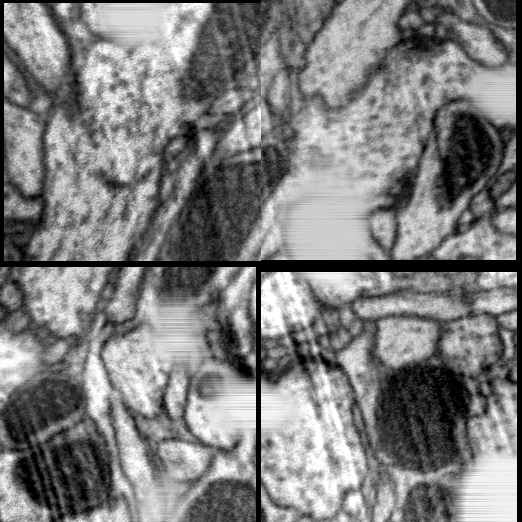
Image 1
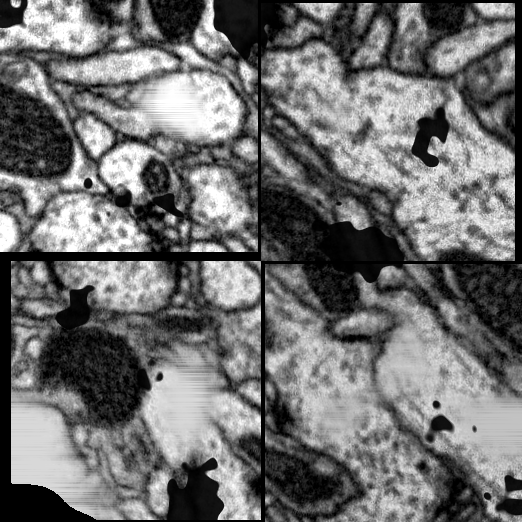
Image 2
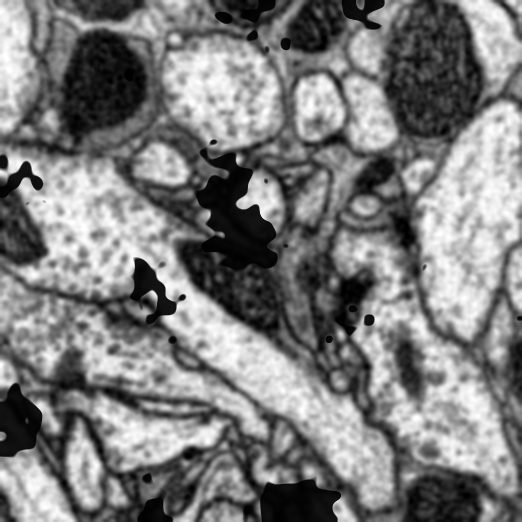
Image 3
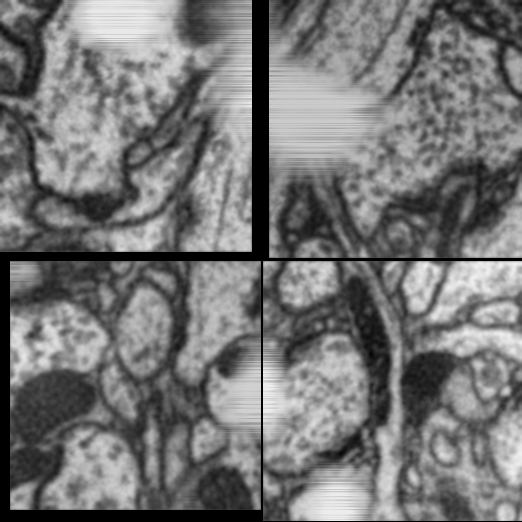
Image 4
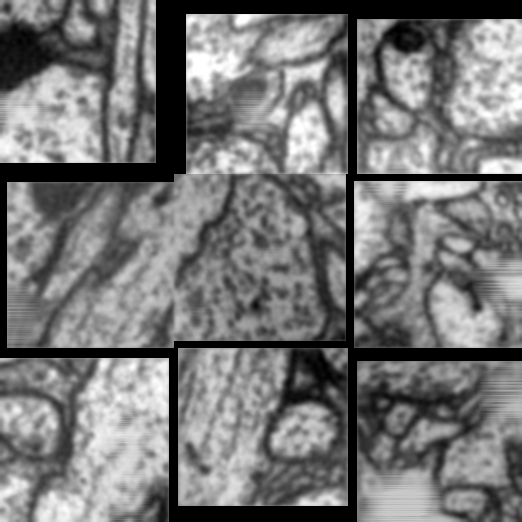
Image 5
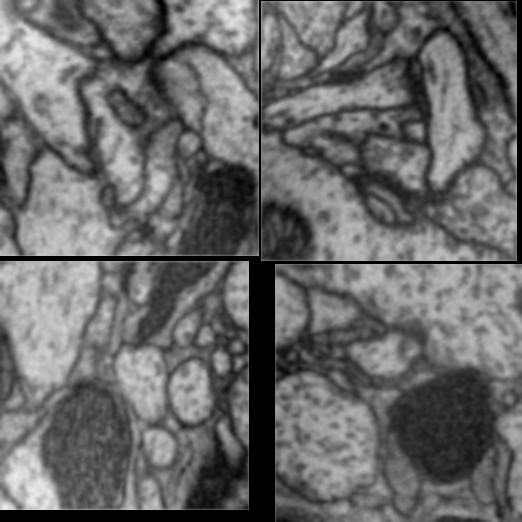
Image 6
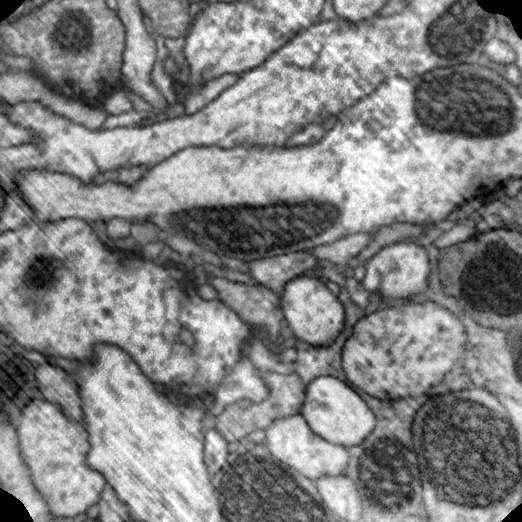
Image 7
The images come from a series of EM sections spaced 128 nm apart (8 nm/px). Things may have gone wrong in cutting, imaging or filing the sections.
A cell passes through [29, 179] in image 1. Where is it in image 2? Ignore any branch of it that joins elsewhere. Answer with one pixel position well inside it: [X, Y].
[447, 55]

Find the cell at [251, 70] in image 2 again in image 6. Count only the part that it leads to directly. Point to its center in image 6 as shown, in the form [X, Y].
[18, 401]

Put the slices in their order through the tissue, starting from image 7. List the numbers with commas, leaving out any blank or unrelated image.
7, 3, 6, 1, 2, 4, 5

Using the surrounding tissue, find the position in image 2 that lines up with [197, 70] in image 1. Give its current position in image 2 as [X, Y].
[459, 252]

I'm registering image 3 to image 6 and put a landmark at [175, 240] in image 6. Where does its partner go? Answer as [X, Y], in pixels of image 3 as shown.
[348, 279]

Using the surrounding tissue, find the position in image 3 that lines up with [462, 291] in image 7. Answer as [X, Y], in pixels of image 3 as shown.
[143, 95]

